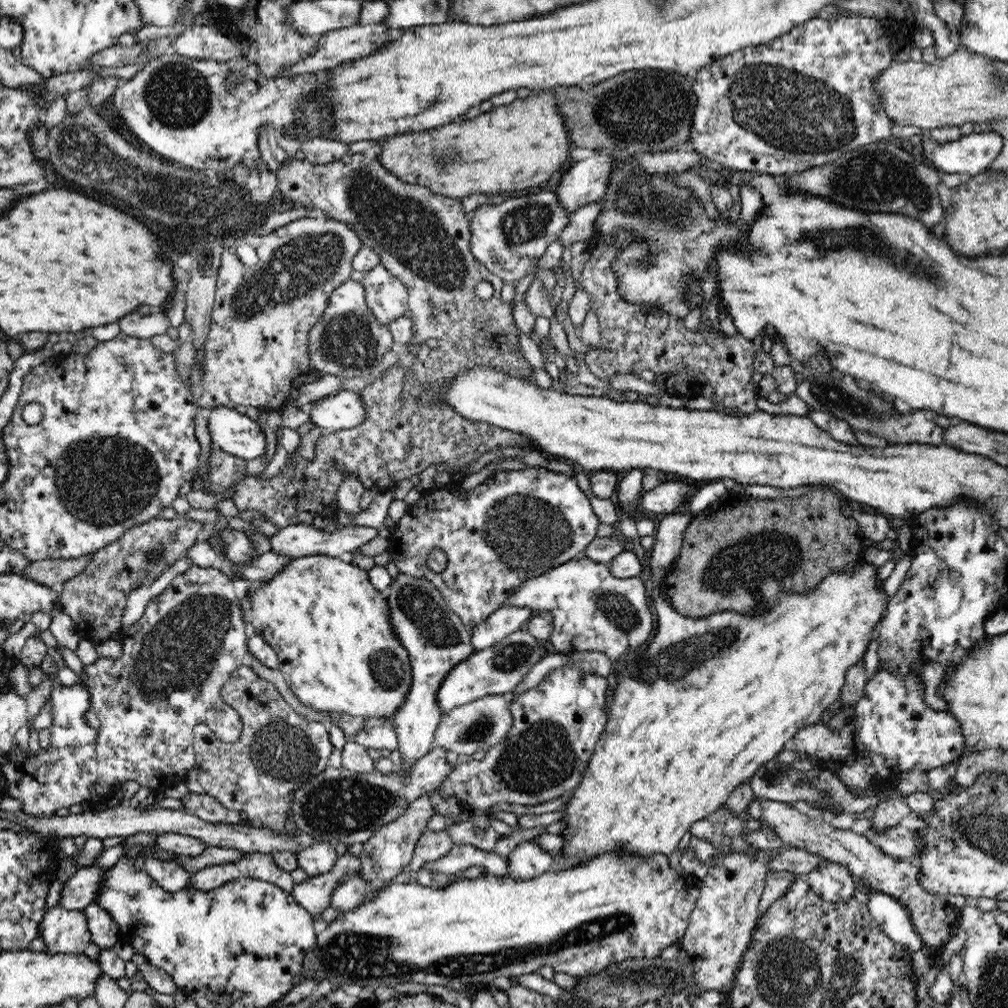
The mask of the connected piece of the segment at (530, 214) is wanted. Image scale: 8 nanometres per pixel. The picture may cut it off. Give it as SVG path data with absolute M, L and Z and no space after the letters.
M550 191L533 195L514 194L498 205L491 202L482 204L469 214L472 254L490 273L500 277L502 283L516 287L527 276L529 265L537 264L546 248L558 240L570 223L570 217L560 205L559 198Z

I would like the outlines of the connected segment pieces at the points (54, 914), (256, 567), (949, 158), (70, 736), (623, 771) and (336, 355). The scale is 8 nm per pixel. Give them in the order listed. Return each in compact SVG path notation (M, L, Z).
M59 902L44 913L39 924L39 937L44 940L48 954L82 954L93 942L83 910L66 910Z
M223 514L219 515L213 527L213 537L218 539L220 548L216 546L214 552L217 555L212 562L212 566L220 569L233 582L236 597L238 599L240 609L248 610L250 601L248 593L252 589L257 589L266 581L274 578L276 573L281 570L293 559L292 556L282 556L275 552L269 551L264 554L256 555L253 561L237 565L235 562L228 560L224 554L224 542L220 538L220 532L228 526L228 520Z
M923 130L923 153L941 173L977 175L986 171L1000 154L1003 138L999 132L961 135L958 140L938 143L930 139L928 130Z
M82 684L54 687L51 694L52 726L50 738L54 748L94 744L98 730L88 726L85 716L92 710L90 693Z
M862 562L850 570L832 572L812 592L808 594L780 592L778 602L772 606L772 610L764 610L762 614L752 614L752 616L726 610L695 619L676 612L671 602L661 594L653 604L656 616L658 616L658 624L656 624L656 633L654 638L651 638L646 652L636 654L634 664L622 662L613 664L613 673L618 682L612 688L614 700L608 706L608 726L600 735L594 755L590 758L588 767L583 773L582 781L569 795L566 814L561 819L566 823L566 830L559 834L564 844L559 852L554 852L564 856L562 863L557 867L564 869L586 864L594 856L606 854L610 850L621 850L623 854L632 858L638 858L638 856L648 858L654 854L665 854L669 857L694 822L704 820L720 805L724 805L738 785L748 783L748 779L760 770L760 766L764 766L766 762L772 762L782 750L789 747L790 741L798 731L816 725L822 719L824 712L841 696L846 671L863 658L872 632L886 612L888 600L883 590L883 583L881 589L876 588L876 581L879 580L875 573L877 568L878 566Z
M352 280L333 290L322 316L312 325L309 333L308 357L311 366L323 374L346 378L367 378L374 366L379 364L380 358L391 351L394 342L389 327L380 324L368 308L362 282Z

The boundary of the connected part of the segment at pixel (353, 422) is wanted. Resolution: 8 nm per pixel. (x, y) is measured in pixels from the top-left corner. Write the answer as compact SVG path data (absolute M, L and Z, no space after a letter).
M340 391L338 394L325 396L317 402L312 401L305 409L309 415L309 420L315 426L326 428L330 432L357 427L365 419L365 408L359 393L356 391Z

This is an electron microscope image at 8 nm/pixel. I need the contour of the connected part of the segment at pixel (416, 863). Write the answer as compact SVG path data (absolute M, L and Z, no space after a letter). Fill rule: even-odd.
M425 828L424 833L418 839L415 849L413 850L413 859L408 864L406 870L418 870L426 862L434 862L443 856L446 856L455 842L452 840L448 830L438 830L432 832Z

